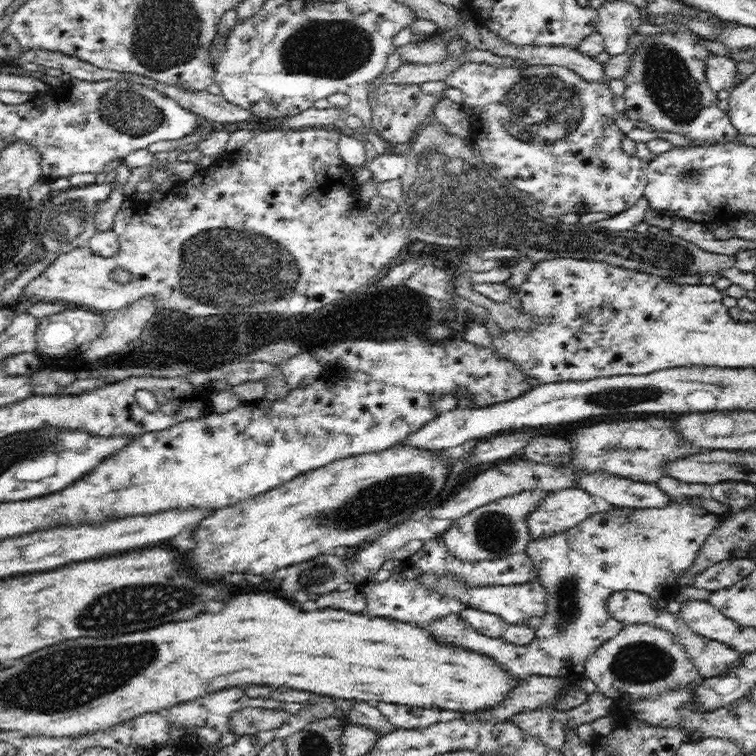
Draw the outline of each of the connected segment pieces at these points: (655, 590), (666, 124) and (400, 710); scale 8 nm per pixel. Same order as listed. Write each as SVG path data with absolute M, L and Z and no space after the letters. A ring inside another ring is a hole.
M670 500L666 506L658 508L614 507L613 509L595 512L590 518L582 521L573 529L552 535L550 538L532 540L527 546L527 553L533 558L539 578L548 591L548 612L544 622L536 629L535 637L527 645L514 645L503 636L492 638L480 634L472 626L452 614L448 618L437 620L430 625L434 636L440 642L450 642L456 646L466 646L482 654L494 656L502 666L506 666L516 678L522 681L529 676L556 677L562 674L565 678L576 678L584 675L584 662L590 652L594 652L604 640L612 638L622 630L623 624L614 619L608 611L609 596L613 592L633 590L649 595L654 610L664 610L679 591L678 579L684 570L694 564L694 558L702 548L704 541L719 525L716 514L705 507L694 507L687 501Z
M656 32L656 34L646 35L643 43L639 46L630 46L628 51L628 68L622 76L624 81L623 97L626 108L633 116L640 121L647 122L655 130L671 131L679 133L690 141L696 141L700 145L704 141L710 140L732 140L738 130L733 125L728 112L720 109L720 98L718 93L712 90L707 79L707 62L710 58L711 50L707 41L692 32Z
M378 704L380 712L394 728L422 729L438 722L440 710L412 710L398 704Z

